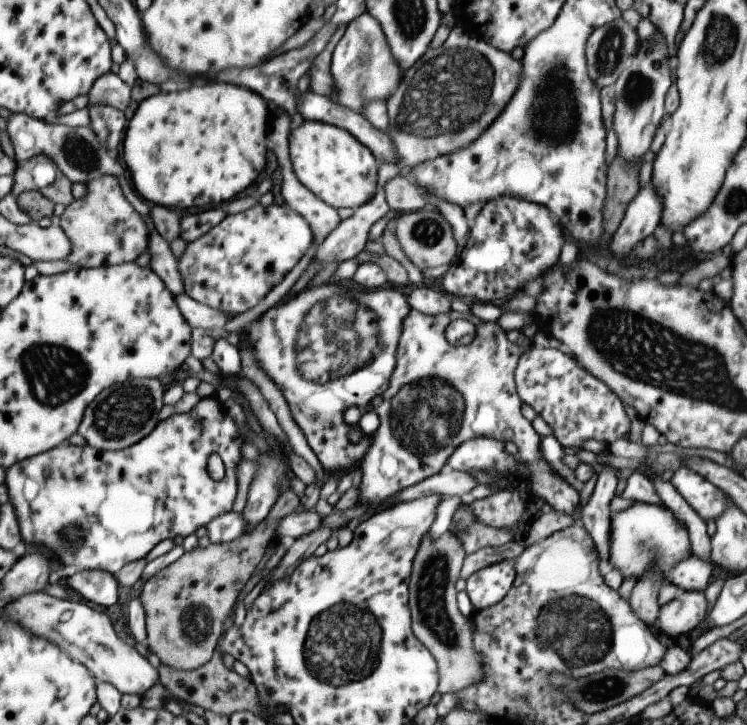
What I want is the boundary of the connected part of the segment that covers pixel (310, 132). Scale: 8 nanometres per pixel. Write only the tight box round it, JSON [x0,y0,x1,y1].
[288,120,378,211]

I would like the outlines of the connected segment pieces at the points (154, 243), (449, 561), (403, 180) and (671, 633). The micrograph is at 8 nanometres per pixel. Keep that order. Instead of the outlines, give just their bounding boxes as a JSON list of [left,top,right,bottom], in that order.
[[141,215,183,294],[408,532,481,694],[382,174,427,214],[657,592,707,642]]

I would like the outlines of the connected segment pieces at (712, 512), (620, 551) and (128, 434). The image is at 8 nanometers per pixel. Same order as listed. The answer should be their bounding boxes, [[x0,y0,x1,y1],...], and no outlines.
[[668,466,725,520],[607,500,691,582],[76,379,166,451]]

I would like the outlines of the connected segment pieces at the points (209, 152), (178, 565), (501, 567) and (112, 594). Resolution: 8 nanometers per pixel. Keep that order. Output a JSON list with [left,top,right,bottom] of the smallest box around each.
[[119,81,267,210],[138,488,299,672],[464,560,514,612],[62,570,117,606]]

